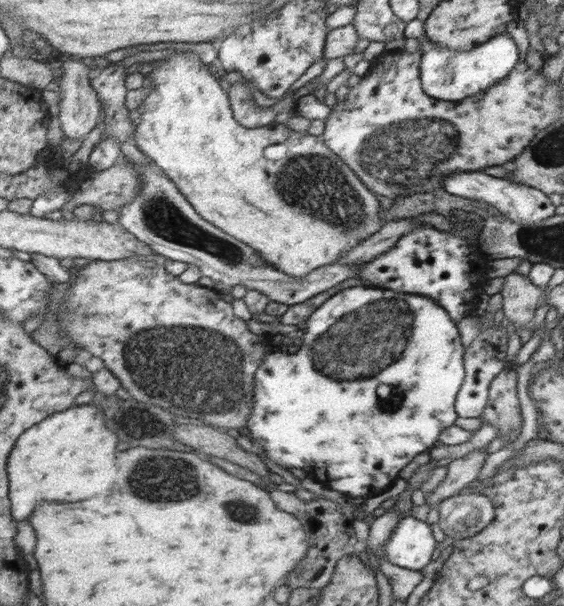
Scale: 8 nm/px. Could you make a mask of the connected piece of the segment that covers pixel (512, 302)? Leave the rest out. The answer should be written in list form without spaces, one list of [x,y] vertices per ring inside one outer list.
[[[516,272],[503,276],[502,280],[499,293],[504,318],[510,322],[511,328],[526,326],[534,316],[541,288]]]

